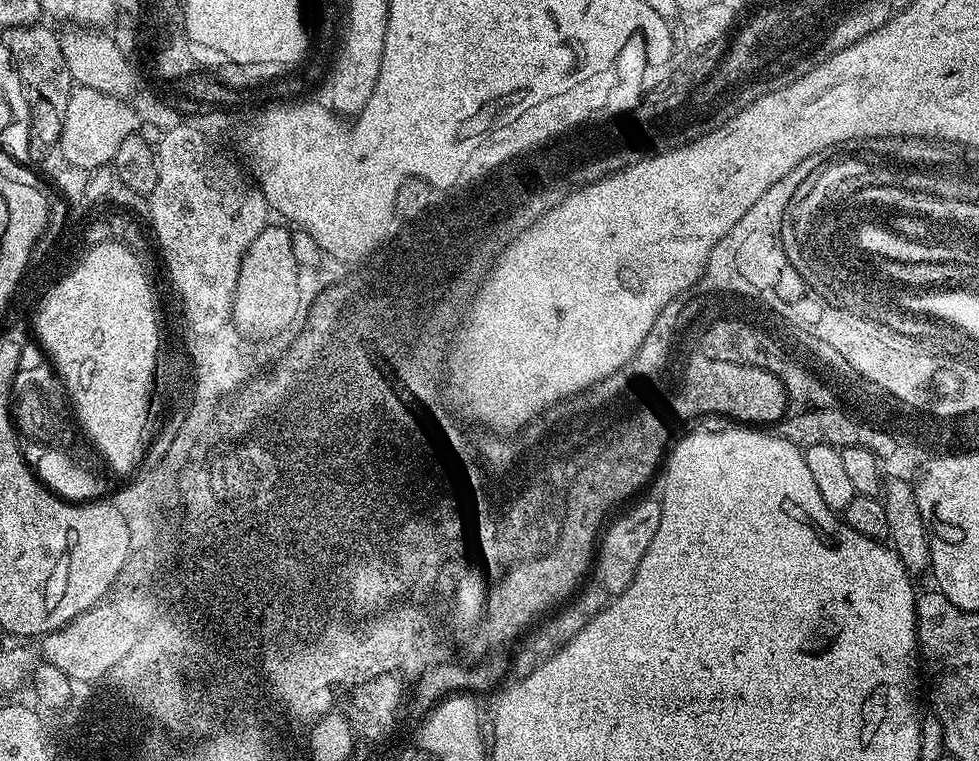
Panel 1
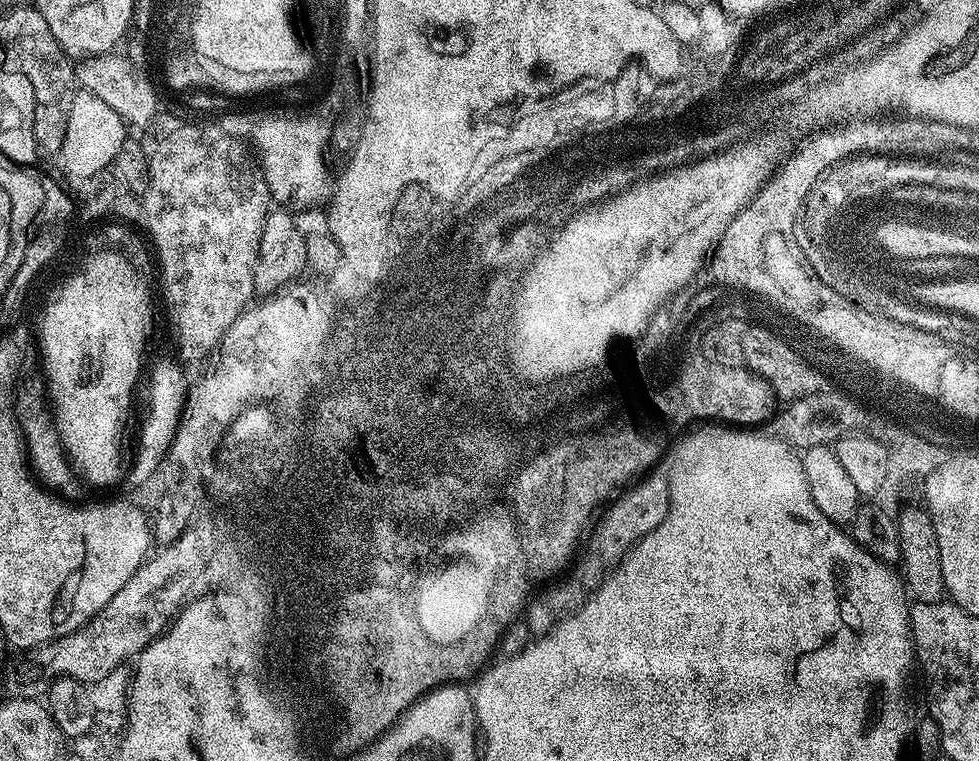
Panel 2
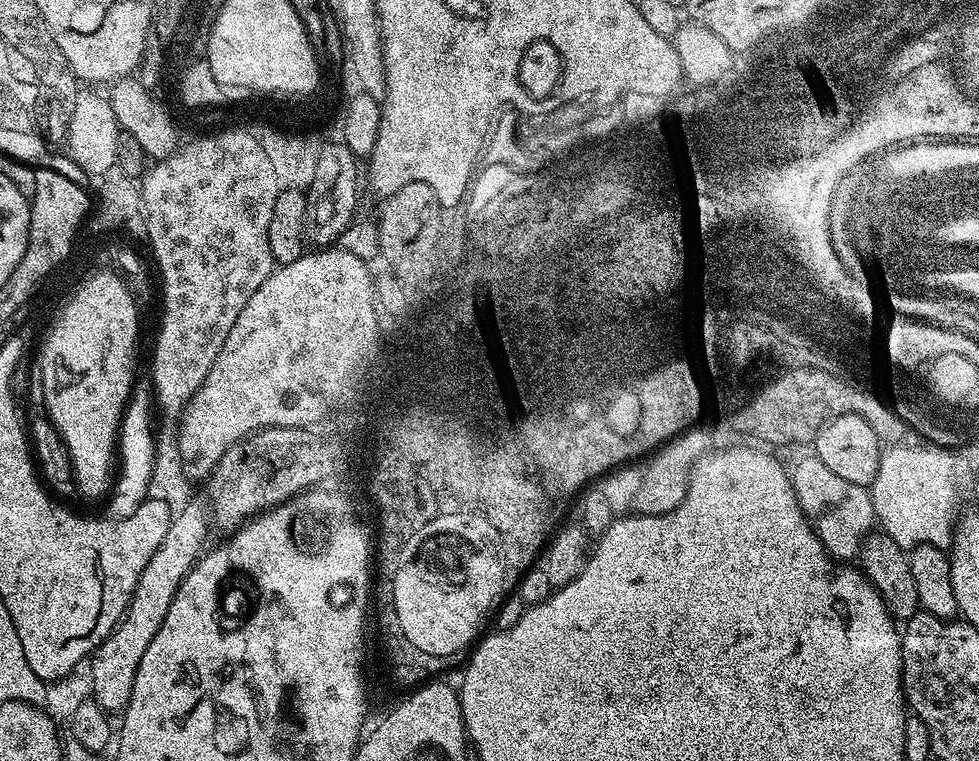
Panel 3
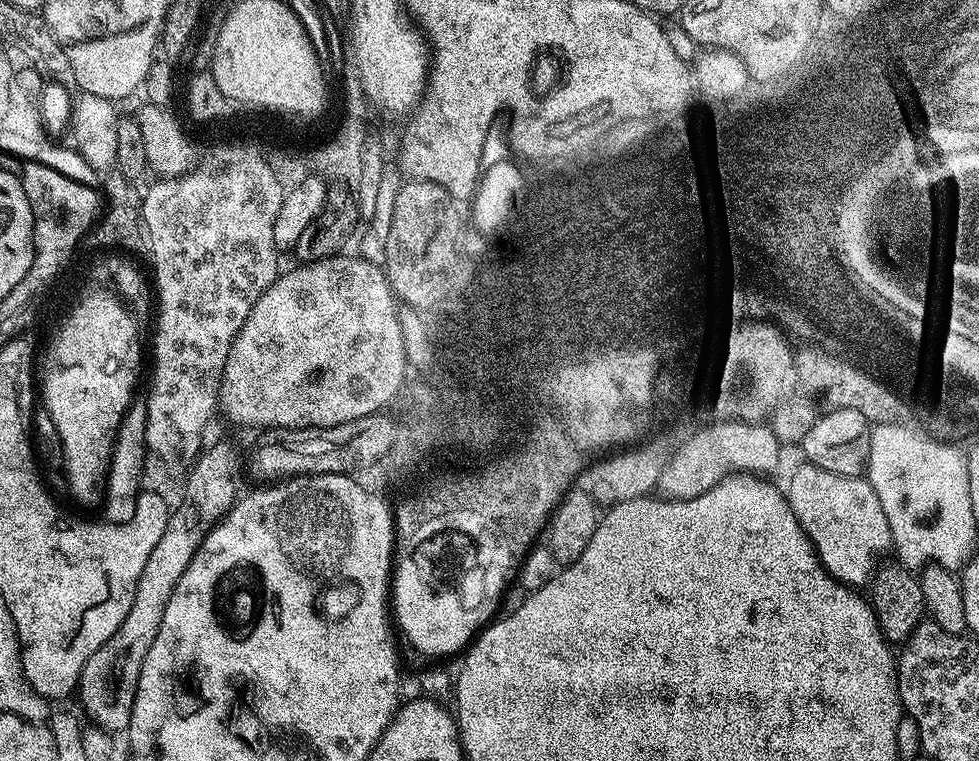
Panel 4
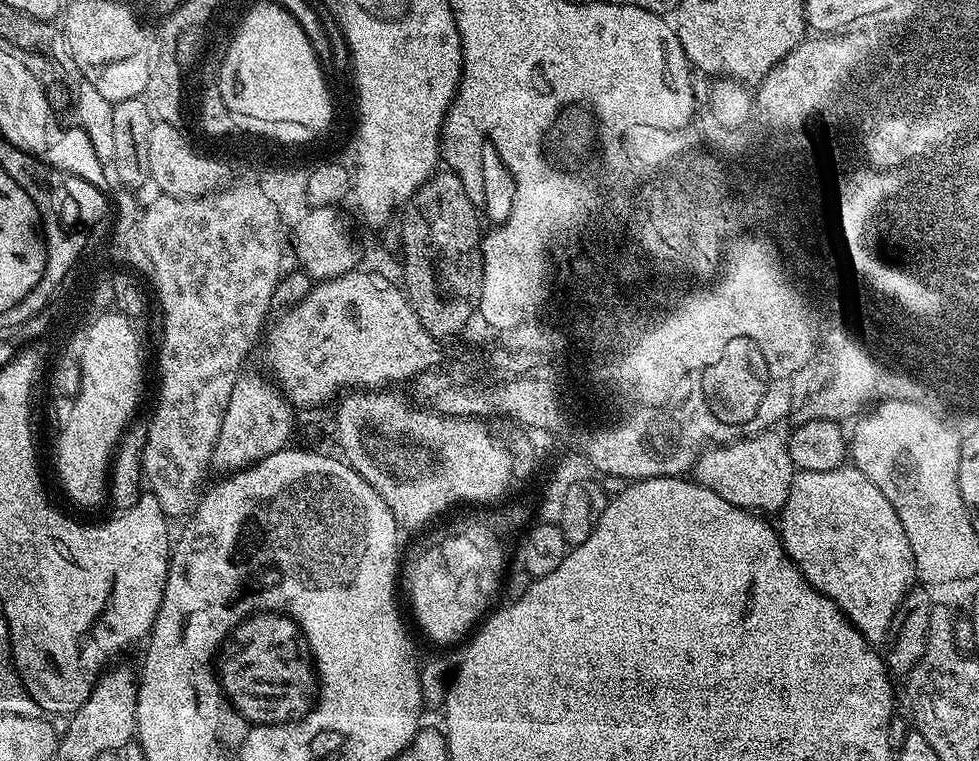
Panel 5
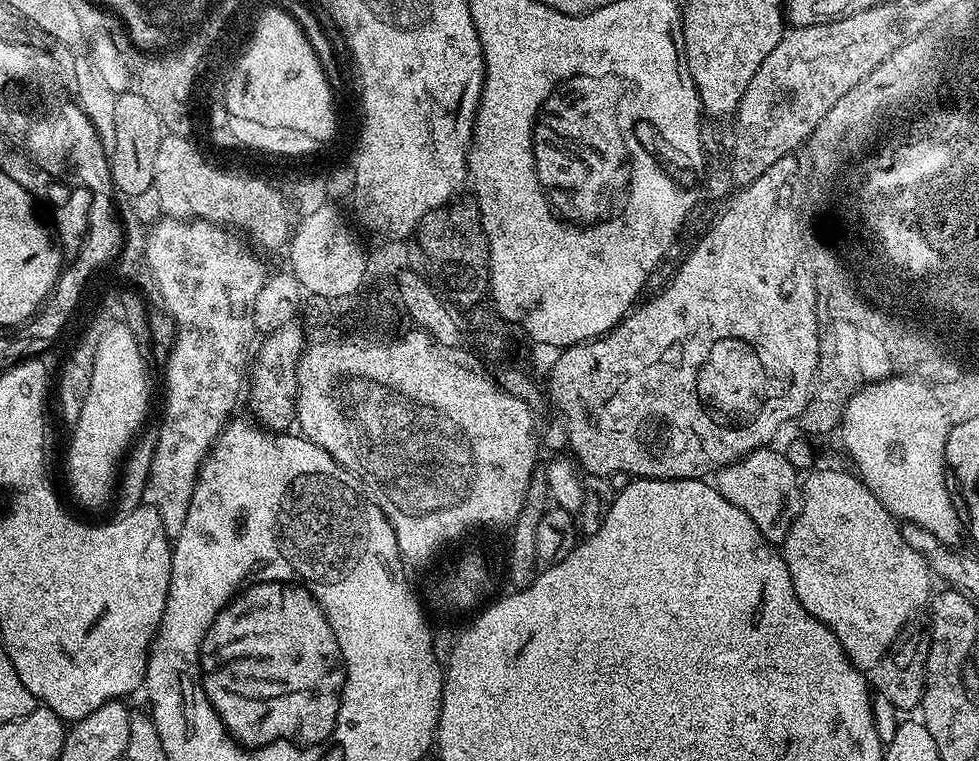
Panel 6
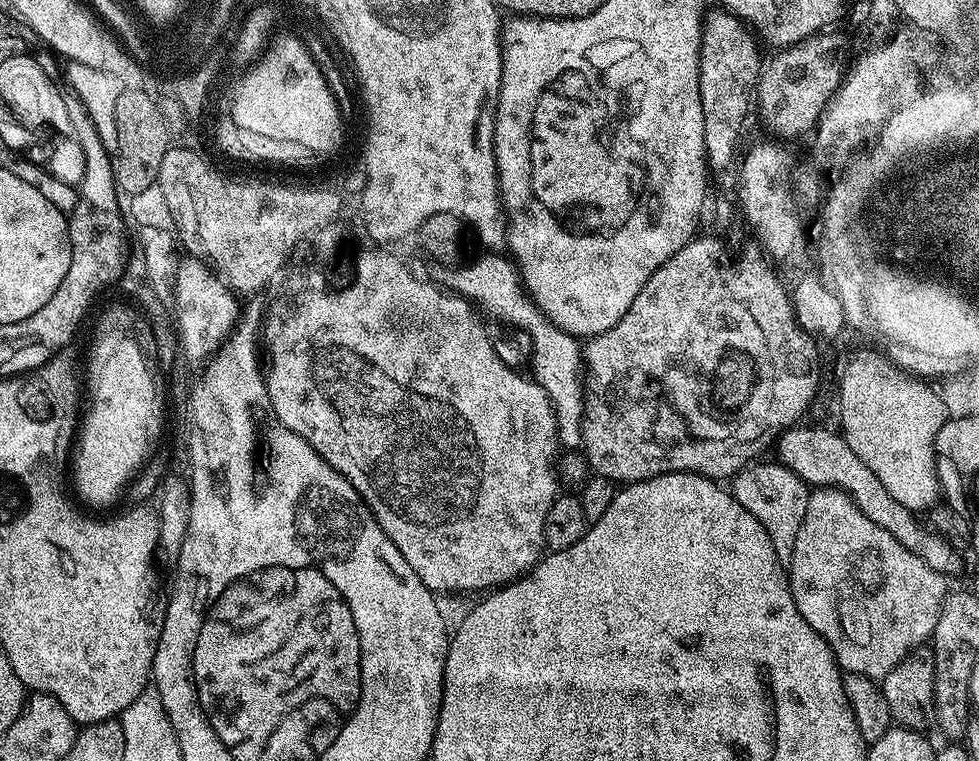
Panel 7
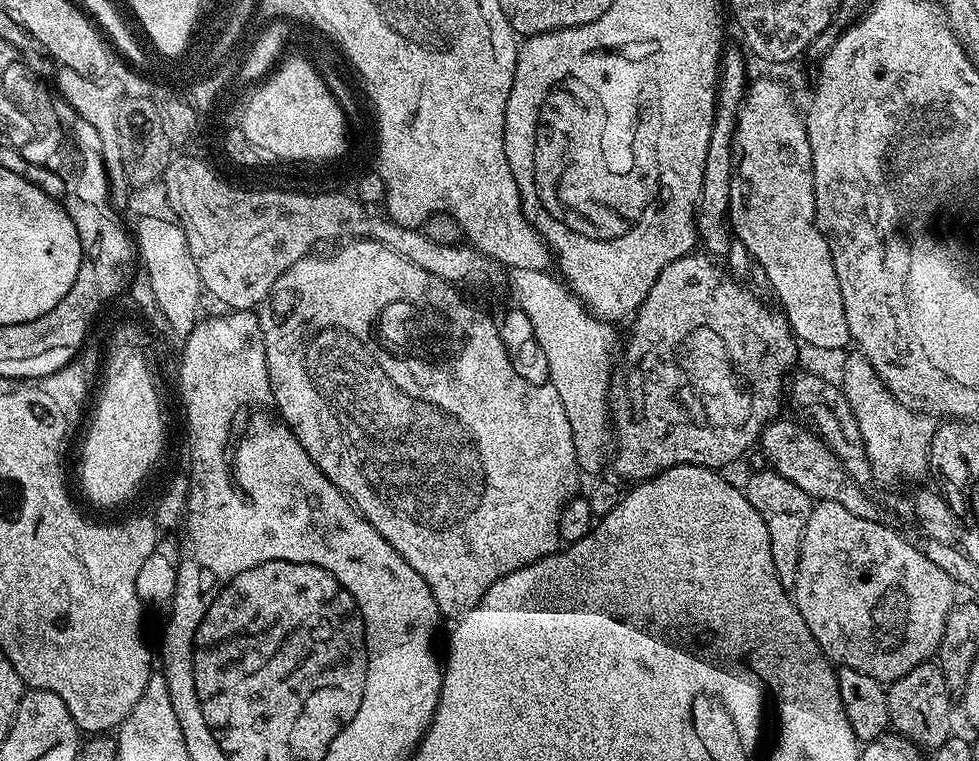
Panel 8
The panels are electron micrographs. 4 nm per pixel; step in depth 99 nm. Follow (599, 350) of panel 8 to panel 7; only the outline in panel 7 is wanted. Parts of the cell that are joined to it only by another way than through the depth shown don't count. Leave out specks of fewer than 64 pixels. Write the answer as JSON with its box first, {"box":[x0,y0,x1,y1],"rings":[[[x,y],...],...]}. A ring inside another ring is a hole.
{"box":[456,254,584,450],"rings":[[[498,254],[491,259],[486,259],[482,265],[478,266],[476,273],[456,283],[462,292],[466,290],[474,292],[476,300],[486,303],[495,316],[504,320],[511,320],[515,326],[521,324],[521,327],[527,327],[532,332],[533,339],[536,341],[536,376],[539,377],[544,387],[552,393],[552,399],[557,402],[556,409],[559,409],[558,424],[556,425],[556,438],[559,447],[564,450],[579,449],[582,444],[581,424],[584,418],[584,389],[580,377],[581,345],[578,343],[577,337],[552,326],[547,319],[538,319],[540,321],[538,322],[530,316],[534,310],[522,291],[519,273],[514,269],[513,261],[501,255]],[[495,276],[504,282],[491,286],[489,280],[494,279]]]}

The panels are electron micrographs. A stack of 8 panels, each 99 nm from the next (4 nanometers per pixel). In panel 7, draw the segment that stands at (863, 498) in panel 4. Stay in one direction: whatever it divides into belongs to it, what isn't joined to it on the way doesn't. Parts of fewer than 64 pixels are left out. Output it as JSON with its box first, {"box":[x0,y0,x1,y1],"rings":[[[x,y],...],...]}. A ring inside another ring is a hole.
{"box":[786,487,950,681],"rings":[[[813,487],[809,491],[806,518],[802,518],[802,526],[798,526],[798,538],[794,541],[794,554],[792,559],[787,561],[786,571],[788,586],[792,589],[792,599],[798,606],[798,614],[802,614],[802,618],[806,618],[806,622],[810,622],[810,626],[814,626],[817,634],[832,647],[832,653],[836,655],[836,663],[844,672],[869,676],[874,681],[879,681],[886,674],[890,674],[890,670],[894,670],[894,666],[898,666],[898,662],[902,662],[904,656],[921,647],[931,637],[934,626],[938,626],[938,614],[942,610],[942,602],[950,591],[949,581],[945,576],[938,574],[938,570],[930,570],[930,566],[926,566],[926,562],[922,562],[918,554],[910,554],[910,550],[906,550],[906,546],[898,542],[898,538],[882,530],[882,526],[870,522],[870,518],[866,518],[866,514],[858,510],[852,497],[841,488]]]}

